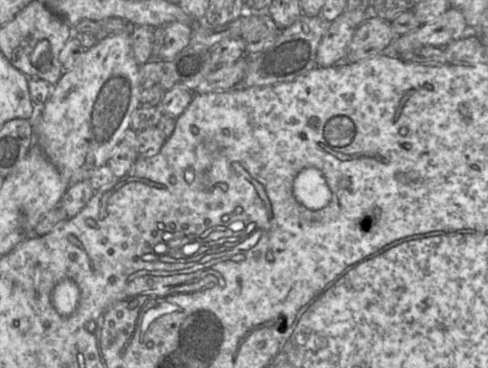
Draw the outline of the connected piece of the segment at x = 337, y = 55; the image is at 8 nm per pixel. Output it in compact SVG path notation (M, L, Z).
M341 17L330 22L318 46L317 65L331 67L342 63L355 29Z

